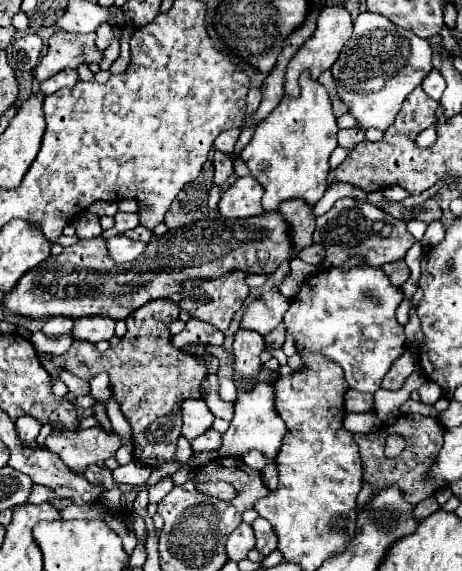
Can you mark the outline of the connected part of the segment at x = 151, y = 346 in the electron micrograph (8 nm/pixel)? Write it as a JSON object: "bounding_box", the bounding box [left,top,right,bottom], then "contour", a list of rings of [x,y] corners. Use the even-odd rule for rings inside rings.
{"bounding_box":[43,299,206,467],"contour":[[[170,299],[148,301],[148,305],[142,305],[136,309],[136,313],[126,317],[126,335],[106,353],[100,353],[86,341],[74,341],[66,355],[53,355],[49,361],[43,362],[44,368],[53,377],[58,377],[61,369],[68,369],[84,381],[90,381],[100,373],[108,373],[112,383],[112,397],[118,401],[120,411],[134,431],[134,457],[148,467],[158,467],[166,461],[174,461],[176,441],[182,429],[180,401],[200,399],[200,383],[206,377],[202,357],[190,355],[170,345],[166,321],[178,319],[178,315],[180,307]]]}

